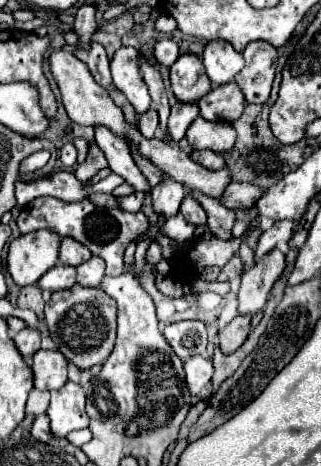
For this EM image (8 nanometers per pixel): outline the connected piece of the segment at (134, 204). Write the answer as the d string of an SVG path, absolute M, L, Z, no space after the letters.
M132 193L128 197L118 197L118 203L124 211L140 211L140 207L144 203L144 195L142 193Z

